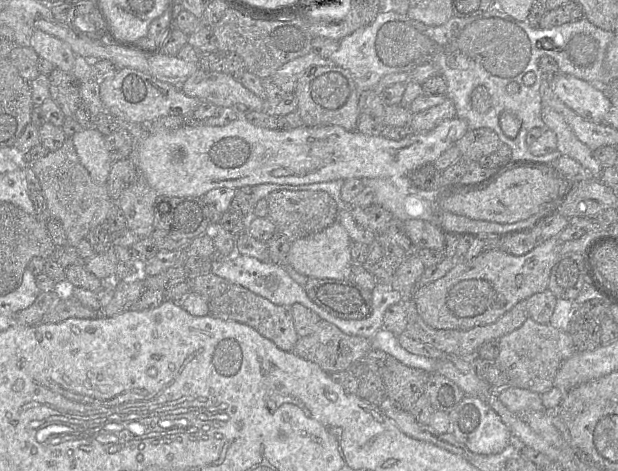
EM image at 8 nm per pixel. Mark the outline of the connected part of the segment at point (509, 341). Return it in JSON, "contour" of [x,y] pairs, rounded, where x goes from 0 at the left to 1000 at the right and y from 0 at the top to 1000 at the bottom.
{"contour":[[[858,673],[843,694],[806,722],[807,752],[801,769],[820,796],[824,820],[879,837],[896,822],[905,779],[934,743],[919,705],[903,701],[890,688],[872,688]]]}

